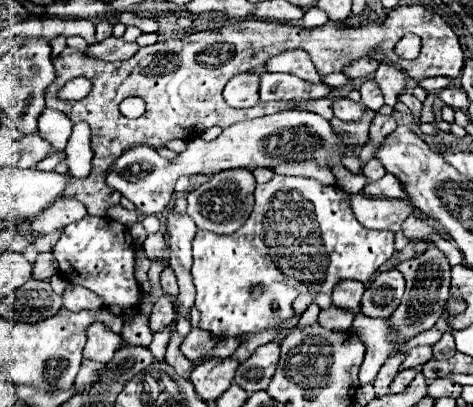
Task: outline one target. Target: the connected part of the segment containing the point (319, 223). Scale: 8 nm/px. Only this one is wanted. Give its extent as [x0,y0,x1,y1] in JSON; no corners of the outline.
[191,178,395,338]

